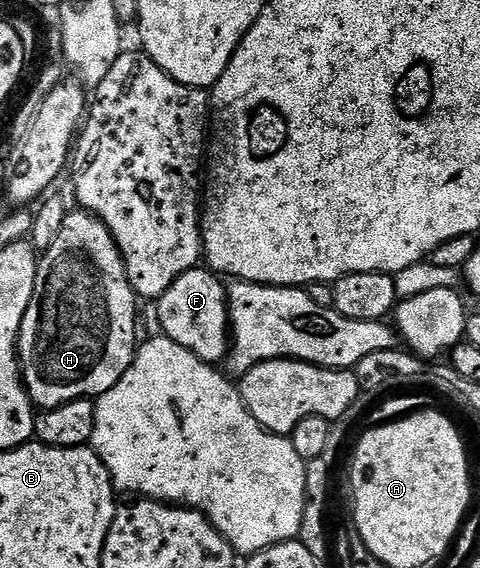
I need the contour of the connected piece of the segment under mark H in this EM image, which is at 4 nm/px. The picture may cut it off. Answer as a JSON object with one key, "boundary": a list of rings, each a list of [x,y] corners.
{"boundary":[[[82,209],[72,210],[65,217],[57,237],[53,237],[53,245],[42,252],[33,297],[19,330],[19,372],[24,389],[36,408],[60,407],[74,399],[94,400],[121,381],[137,350],[135,303],[137,296],[125,273],[123,255],[109,229],[99,216]]]}

